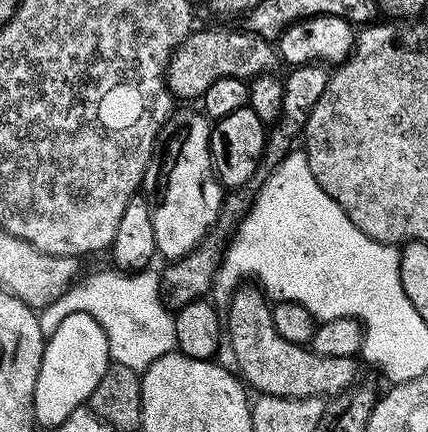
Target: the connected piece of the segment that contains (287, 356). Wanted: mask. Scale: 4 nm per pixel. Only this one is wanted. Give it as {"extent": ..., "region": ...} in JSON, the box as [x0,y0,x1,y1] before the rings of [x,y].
{"extent":[227,286,358,398],"region":[[[241,286],[234,291],[237,293],[229,304],[229,316],[227,312],[227,344],[233,347],[240,379],[250,389],[258,388],[258,393],[283,398],[332,398],[358,383],[358,361],[354,357],[321,356],[312,347],[287,341],[275,328],[273,309],[264,291],[257,286],[249,287]]]}

